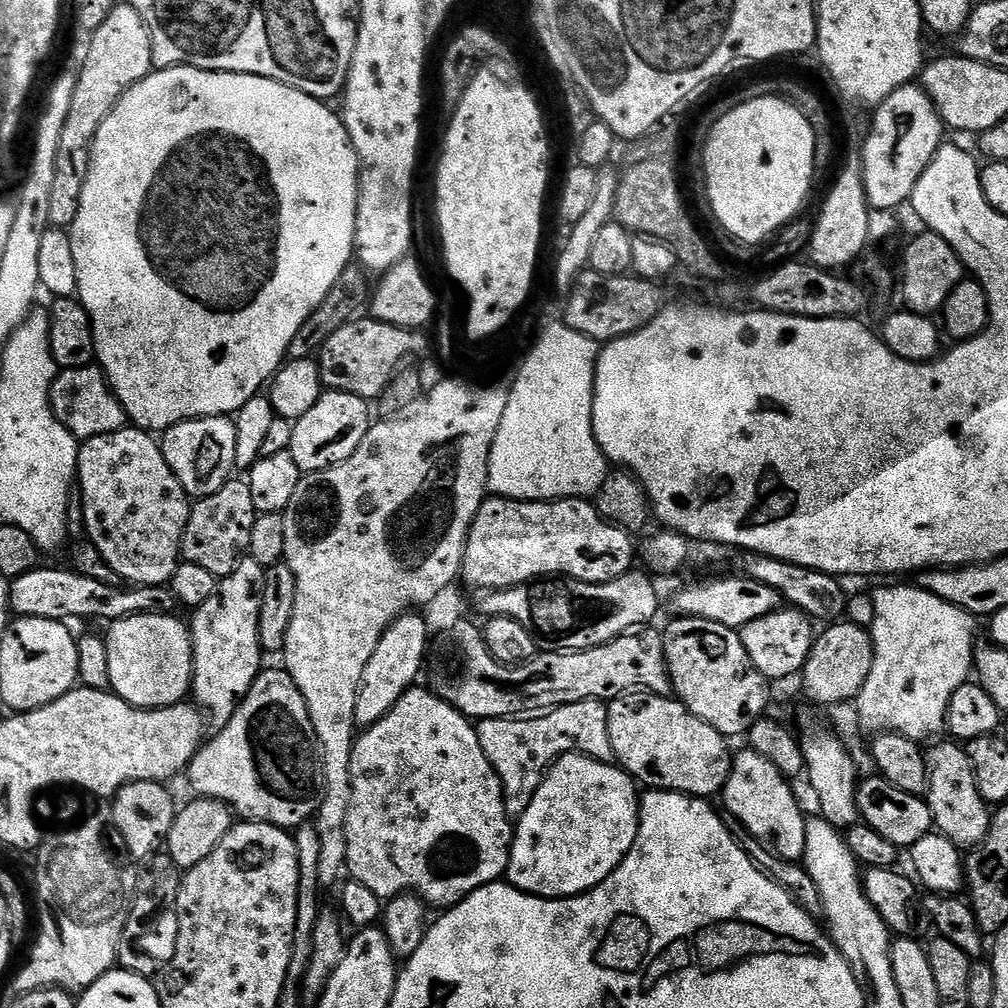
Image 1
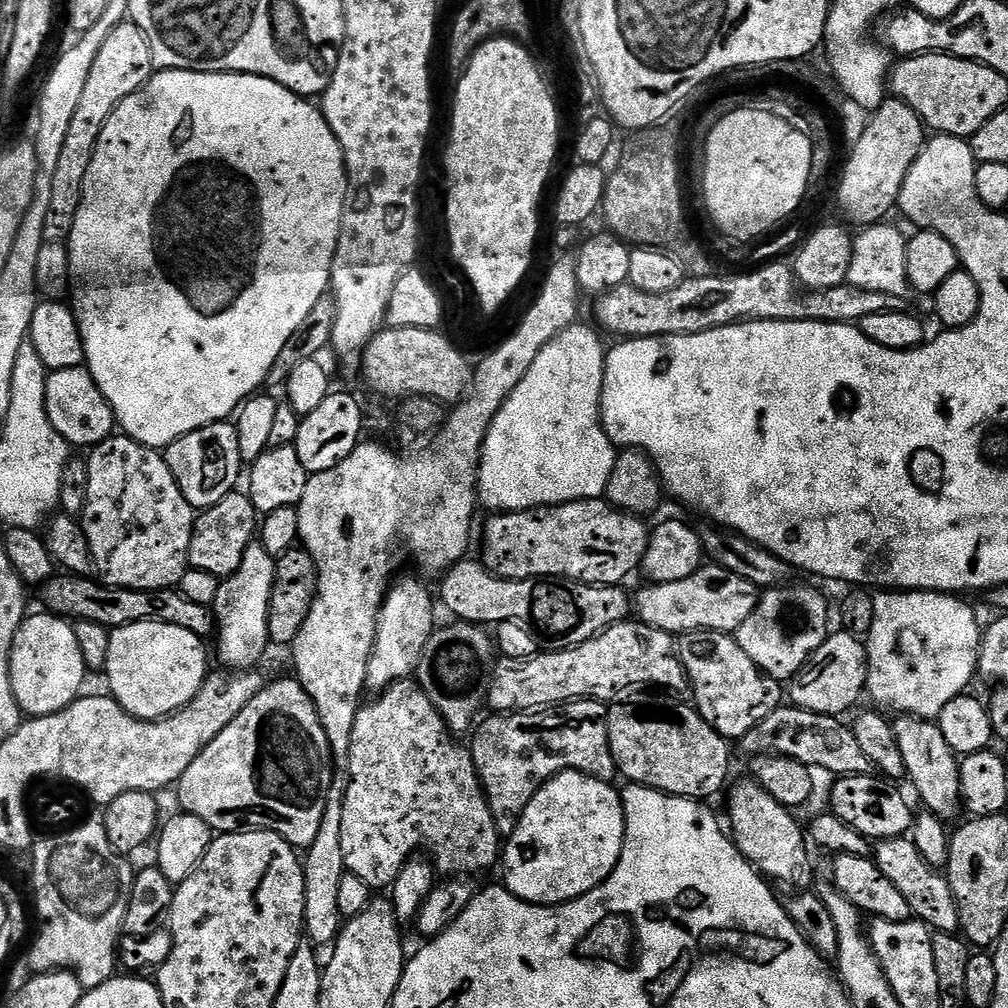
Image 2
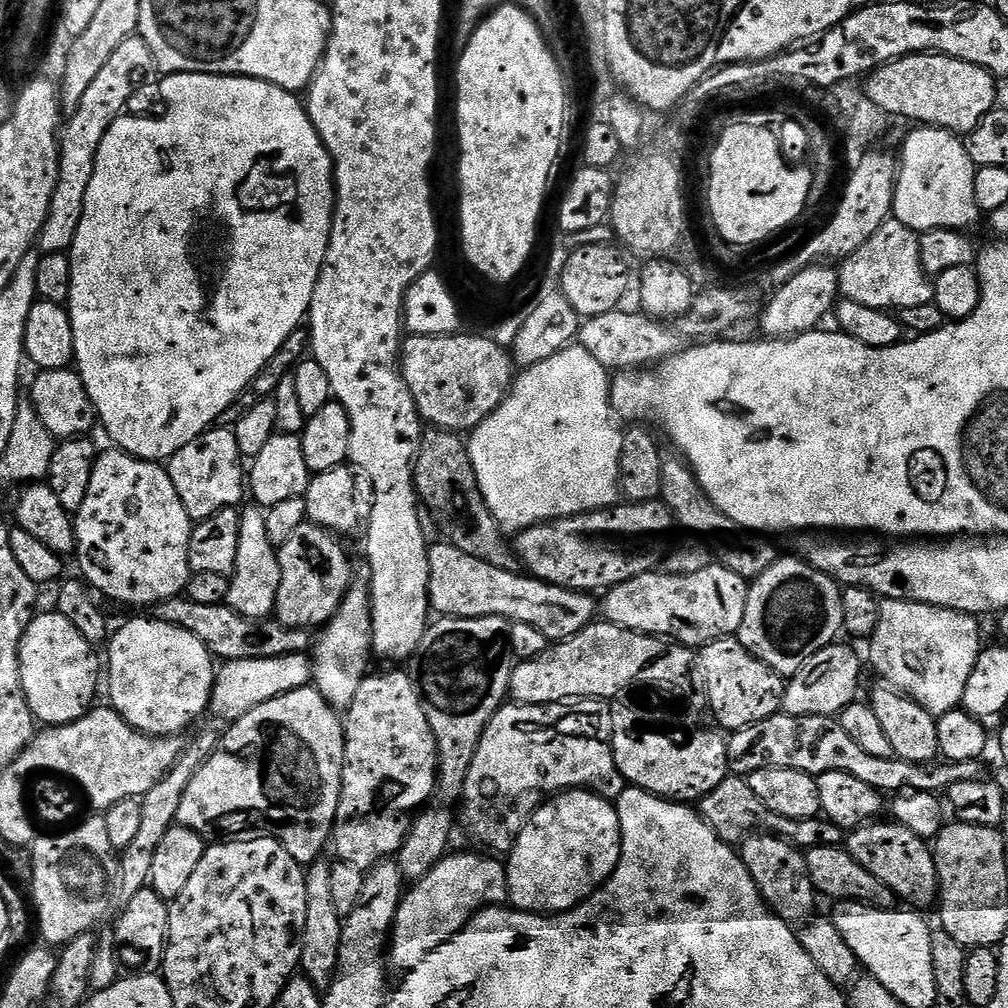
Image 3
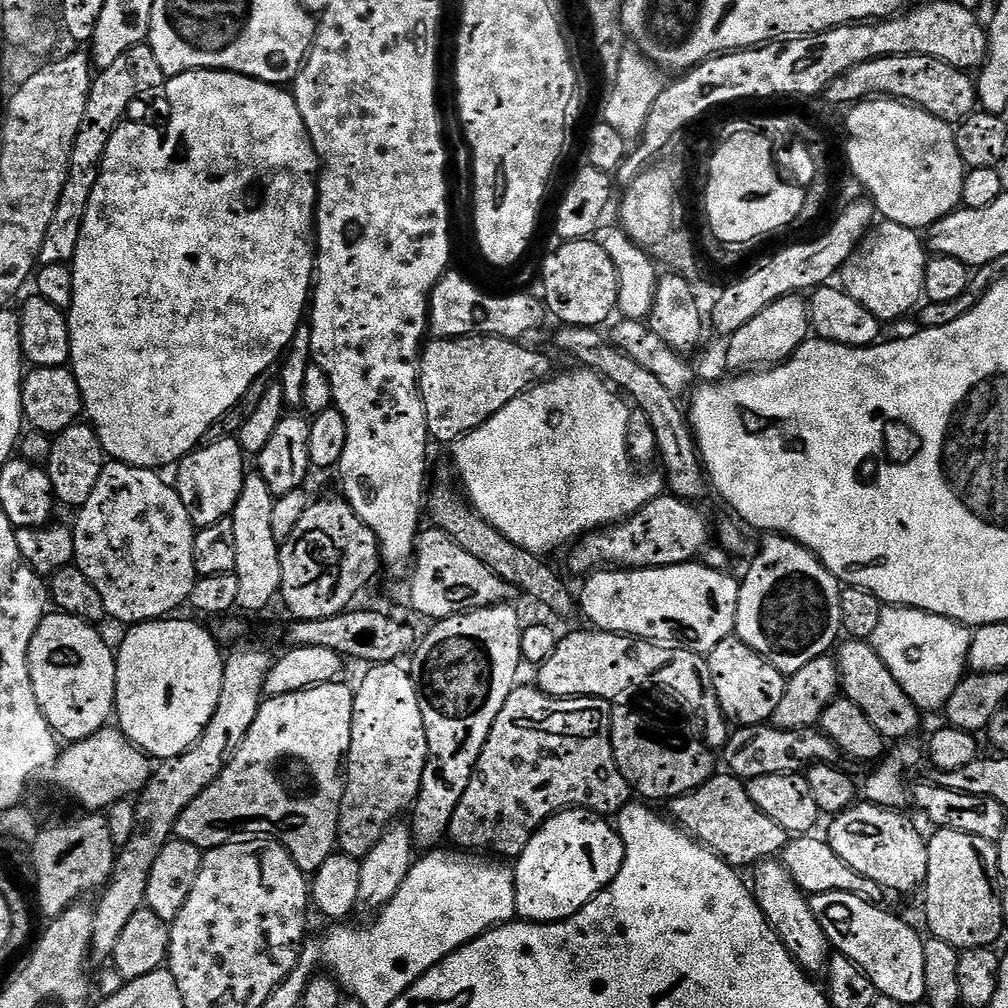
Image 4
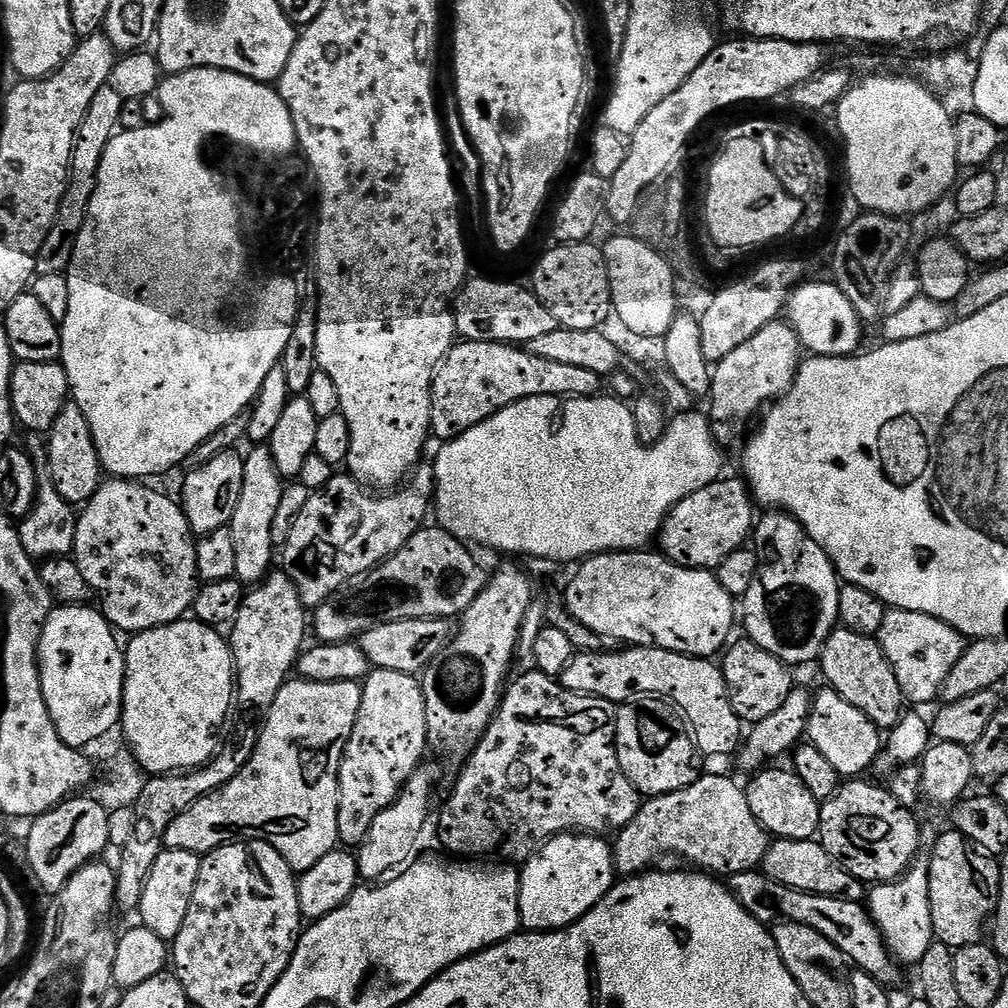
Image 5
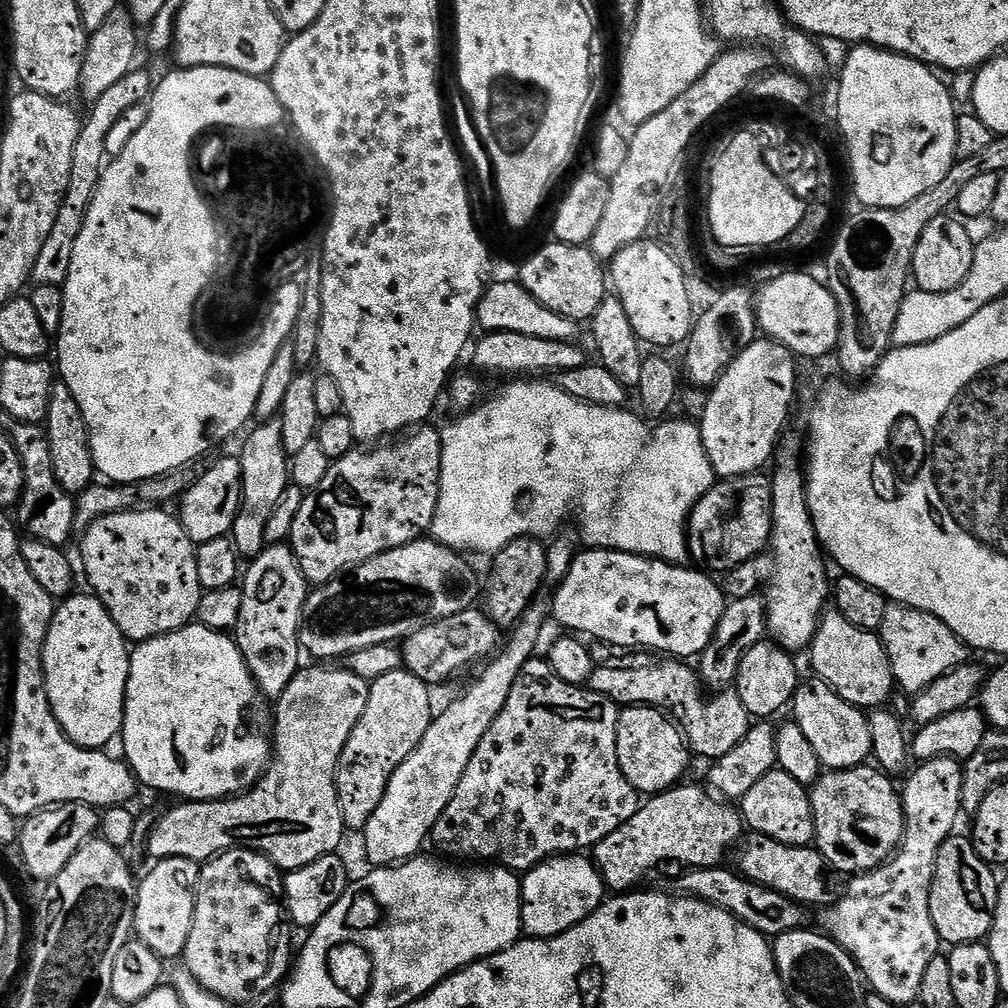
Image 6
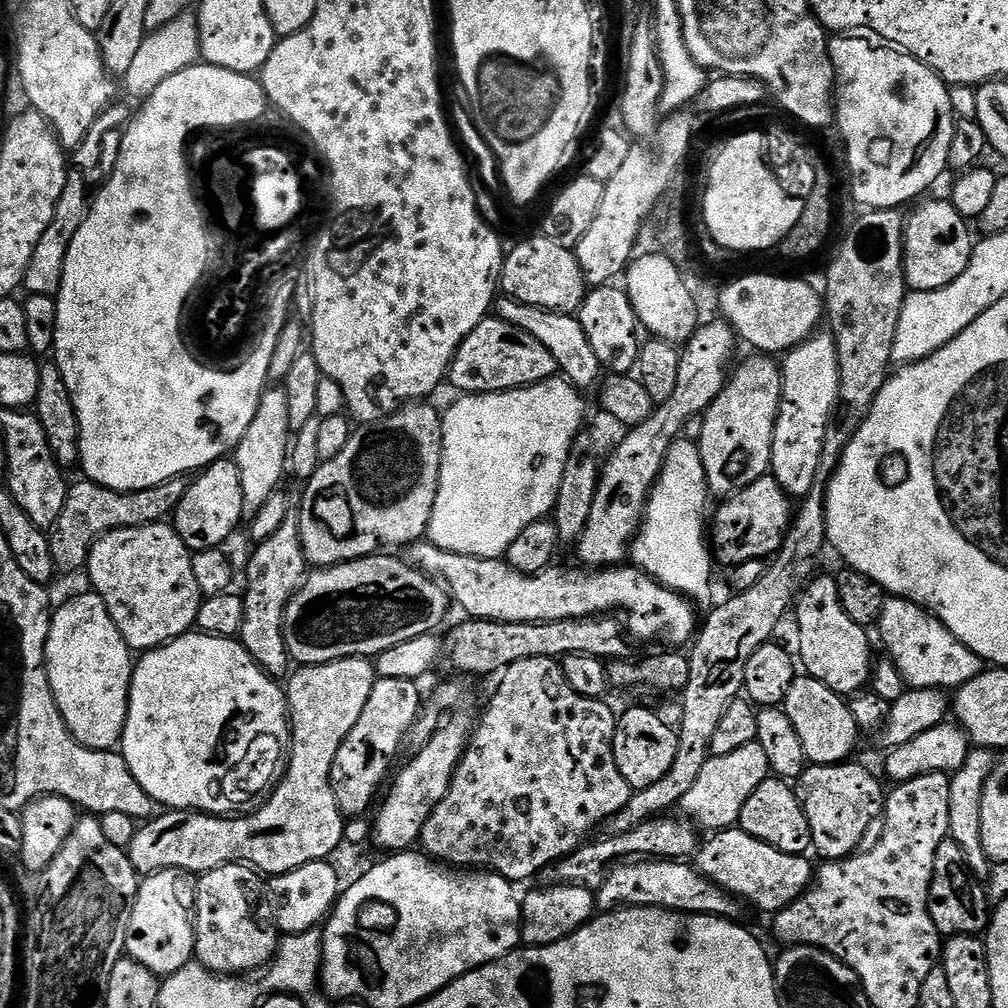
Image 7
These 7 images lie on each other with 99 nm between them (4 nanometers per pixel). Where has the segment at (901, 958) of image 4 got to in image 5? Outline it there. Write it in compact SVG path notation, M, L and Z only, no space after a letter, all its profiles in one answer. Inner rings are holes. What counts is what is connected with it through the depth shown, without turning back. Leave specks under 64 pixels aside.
M760 870L727 877L726 887L734 894L736 901L759 924L775 926L786 920L793 920L796 924L805 924L818 930L818 934L822 934L830 942L834 942L836 949L859 971L872 976L879 984L892 986L892 983L899 978L902 971L901 965L888 951L878 926L863 903L855 904L849 900L839 900L833 896L819 896L813 892L799 892L782 882L770 879Z

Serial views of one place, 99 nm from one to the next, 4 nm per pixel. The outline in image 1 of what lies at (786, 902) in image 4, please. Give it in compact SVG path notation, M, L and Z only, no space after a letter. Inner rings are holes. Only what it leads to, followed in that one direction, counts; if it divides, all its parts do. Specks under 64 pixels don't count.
M751 750L731 757L732 769L722 789L723 811L733 816L771 855L803 861L806 850L806 813L800 809L789 781L766 758Z

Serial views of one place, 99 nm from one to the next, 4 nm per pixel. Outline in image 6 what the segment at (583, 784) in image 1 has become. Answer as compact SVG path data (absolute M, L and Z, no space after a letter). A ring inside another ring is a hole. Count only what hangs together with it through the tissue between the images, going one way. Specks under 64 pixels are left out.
M569 854L567 856L553 856L551 860L544 860L537 868L523 873L520 889L520 922L523 931L532 938L547 938L561 936L575 924L580 924L594 911L601 907L606 899L604 879L595 863L587 855Z

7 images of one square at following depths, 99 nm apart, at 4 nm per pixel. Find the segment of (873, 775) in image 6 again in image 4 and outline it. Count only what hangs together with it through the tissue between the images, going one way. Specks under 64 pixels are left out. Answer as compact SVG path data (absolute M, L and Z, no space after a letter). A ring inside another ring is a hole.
M857 802L831 817L826 839L834 854L838 854L850 870L858 870L858 874L870 878L870 882L878 882L880 888L889 893L912 892L915 888L917 891L923 889L930 866L928 841L925 833L920 833L911 818L904 815L903 811Z

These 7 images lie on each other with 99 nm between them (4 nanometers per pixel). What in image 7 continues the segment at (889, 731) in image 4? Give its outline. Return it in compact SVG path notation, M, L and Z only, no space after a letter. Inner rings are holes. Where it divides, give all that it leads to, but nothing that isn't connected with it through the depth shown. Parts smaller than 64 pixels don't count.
M821 574L813 575L812 579L804 585L800 595L796 597L794 605L794 616L796 612L796 628L800 631L800 656L798 652L798 660L802 665L803 671L809 676L813 676L818 682L822 682L826 686L830 686L830 690L834 690L839 696L851 698L857 692L863 692L869 687L870 681L873 679L874 659L872 660L872 644L868 641L870 635L869 629L863 628L858 622L854 622L854 618L850 618L850 614L846 614L846 610L842 610L842 598L838 598L838 586L836 585L835 575L820 576Z

